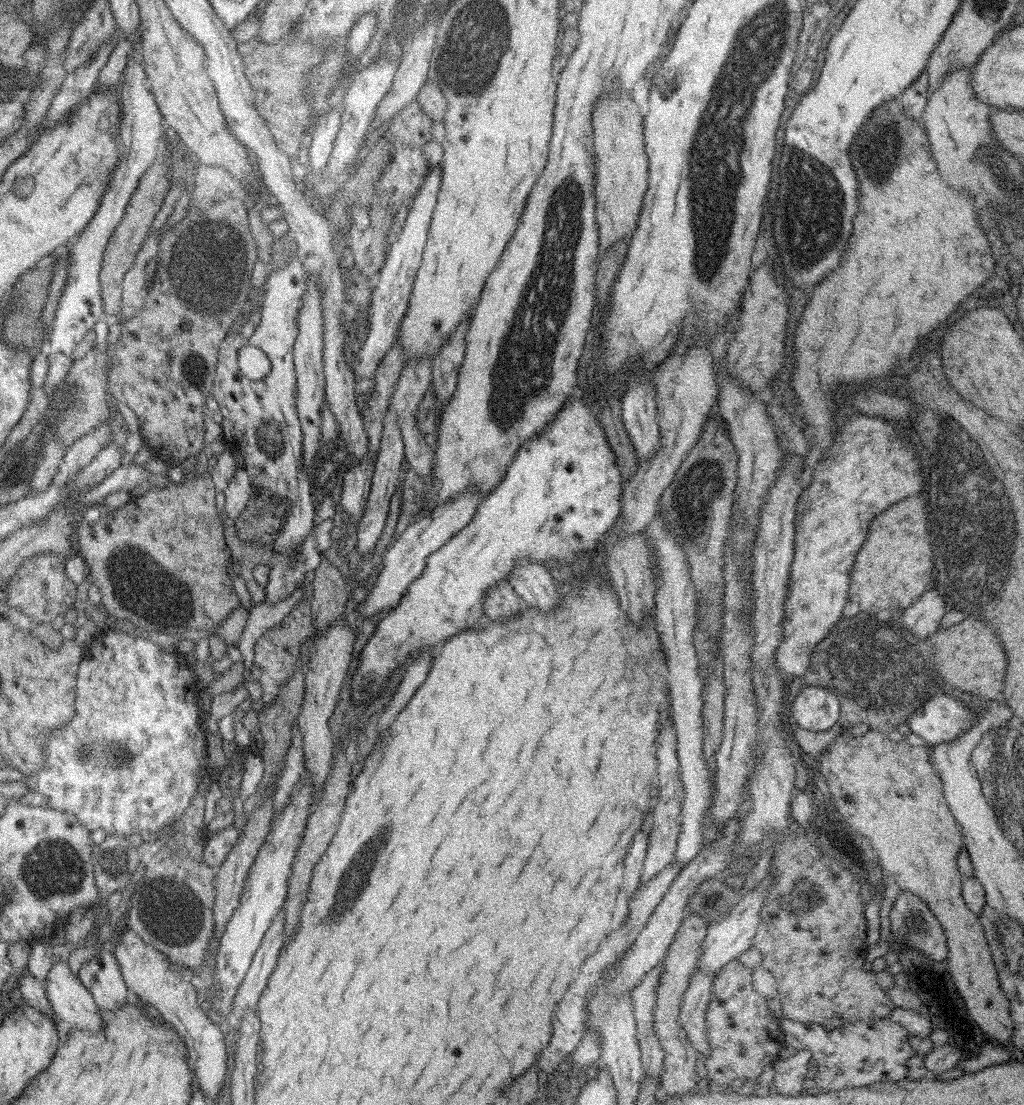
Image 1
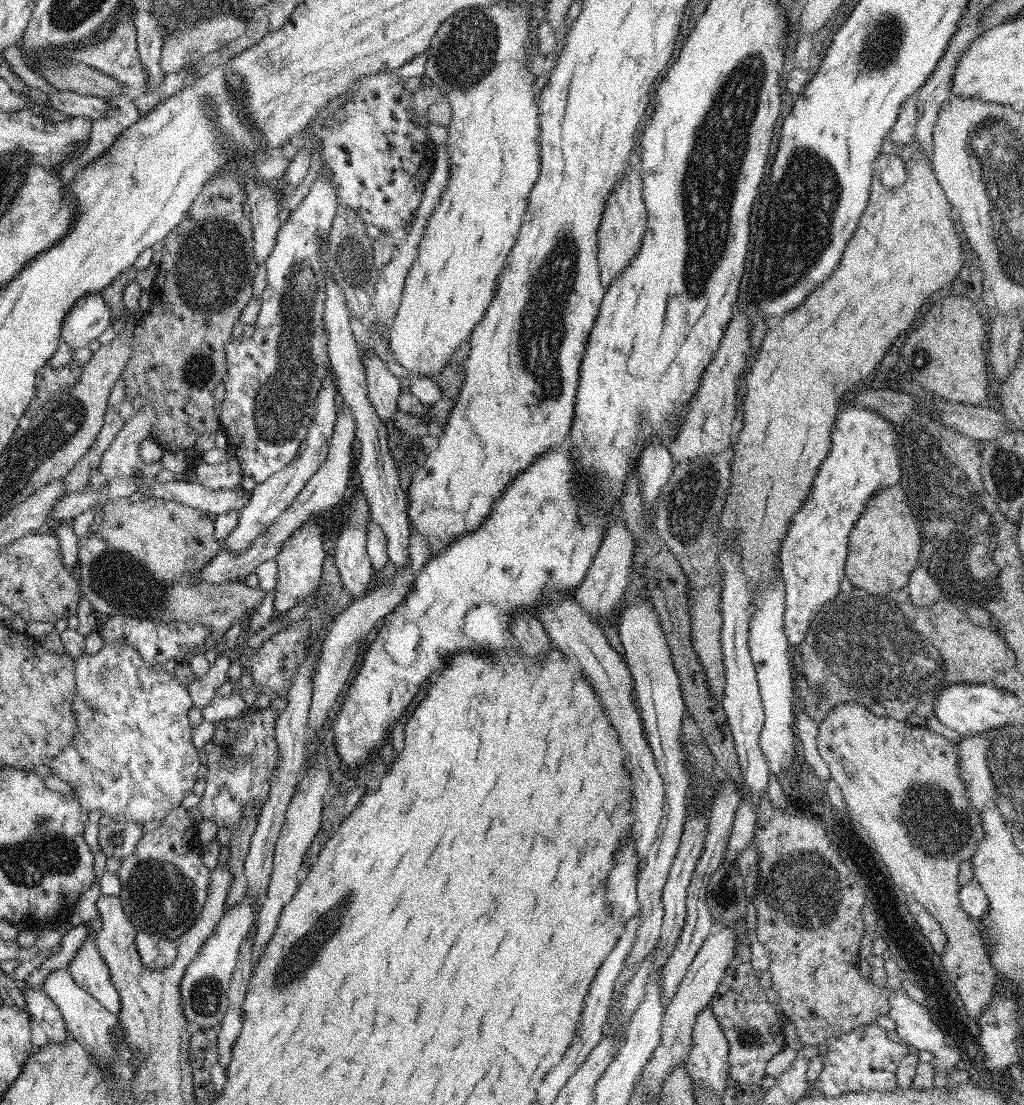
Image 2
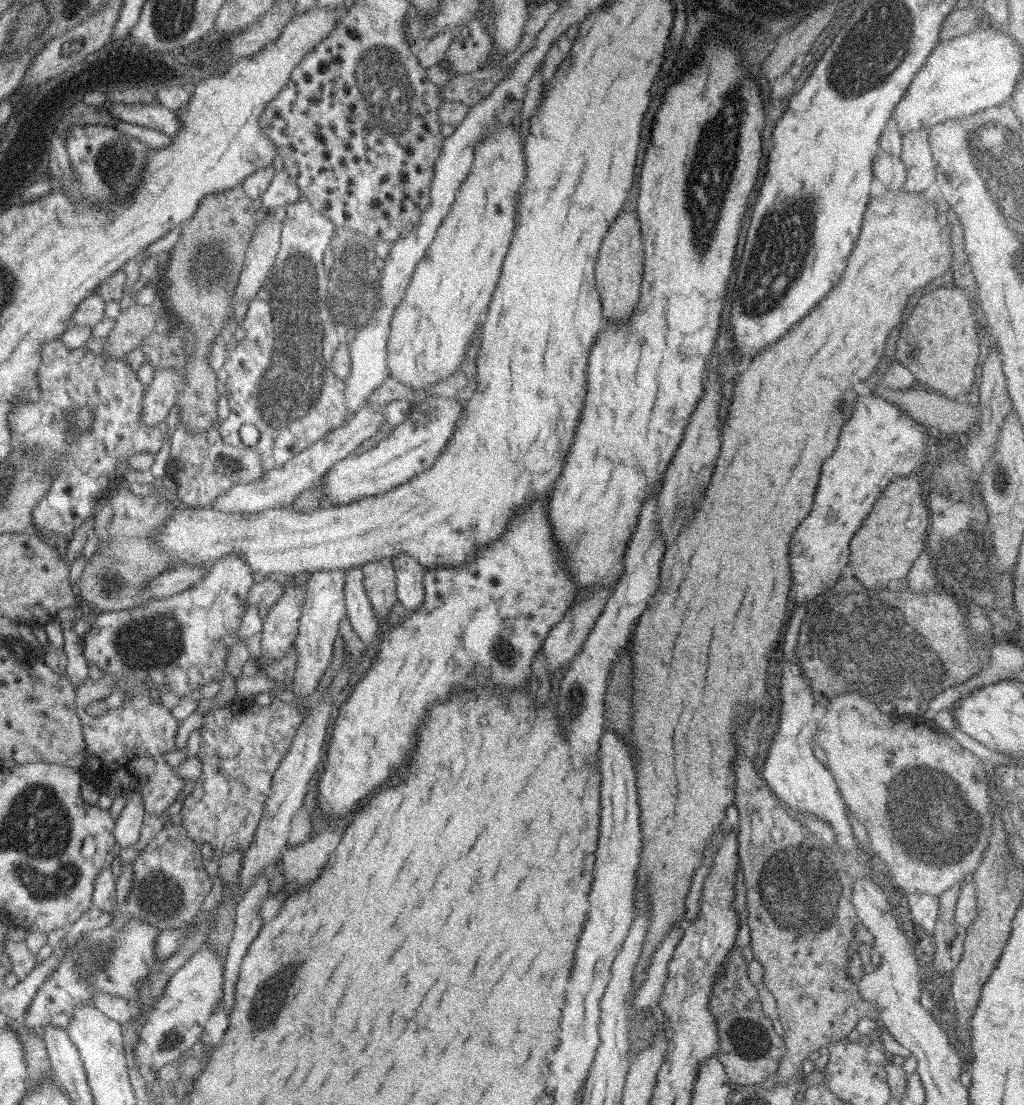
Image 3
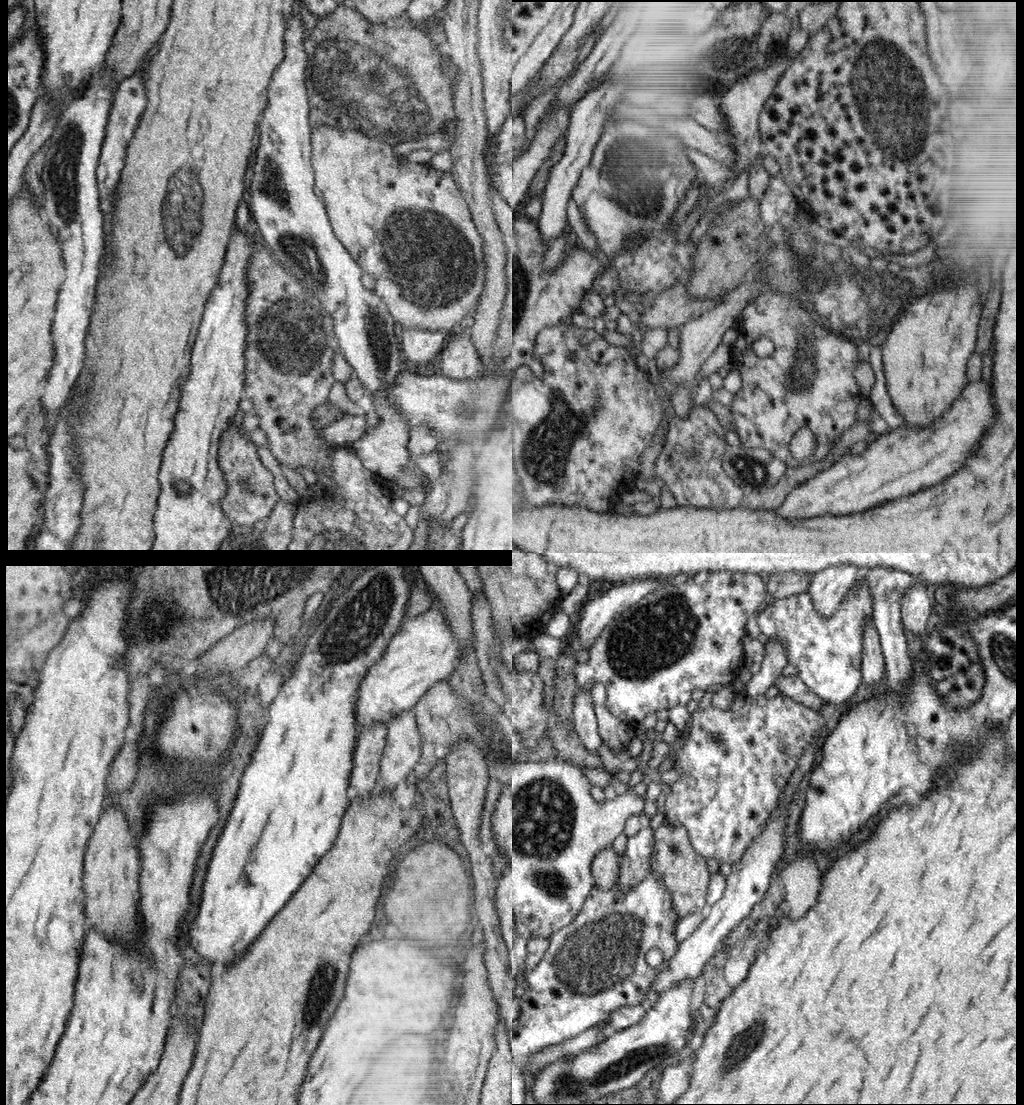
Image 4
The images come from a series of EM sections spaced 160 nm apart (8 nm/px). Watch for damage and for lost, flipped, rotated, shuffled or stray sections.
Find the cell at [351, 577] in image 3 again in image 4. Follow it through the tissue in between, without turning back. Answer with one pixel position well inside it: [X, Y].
[872, 661]

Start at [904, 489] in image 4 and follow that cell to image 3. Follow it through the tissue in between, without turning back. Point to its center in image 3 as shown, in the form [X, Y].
[411, 448]

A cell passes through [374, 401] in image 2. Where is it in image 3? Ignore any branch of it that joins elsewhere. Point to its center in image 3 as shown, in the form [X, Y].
[277, 488]

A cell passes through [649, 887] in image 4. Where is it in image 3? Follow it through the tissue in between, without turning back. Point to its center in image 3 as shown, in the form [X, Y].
[108, 961]

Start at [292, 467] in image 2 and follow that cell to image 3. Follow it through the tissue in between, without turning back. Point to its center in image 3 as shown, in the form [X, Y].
[172, 643]

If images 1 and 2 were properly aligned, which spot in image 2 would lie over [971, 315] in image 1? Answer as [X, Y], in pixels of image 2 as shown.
[946, 311]

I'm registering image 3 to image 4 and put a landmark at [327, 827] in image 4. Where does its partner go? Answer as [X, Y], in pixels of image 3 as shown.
[833, 261]

